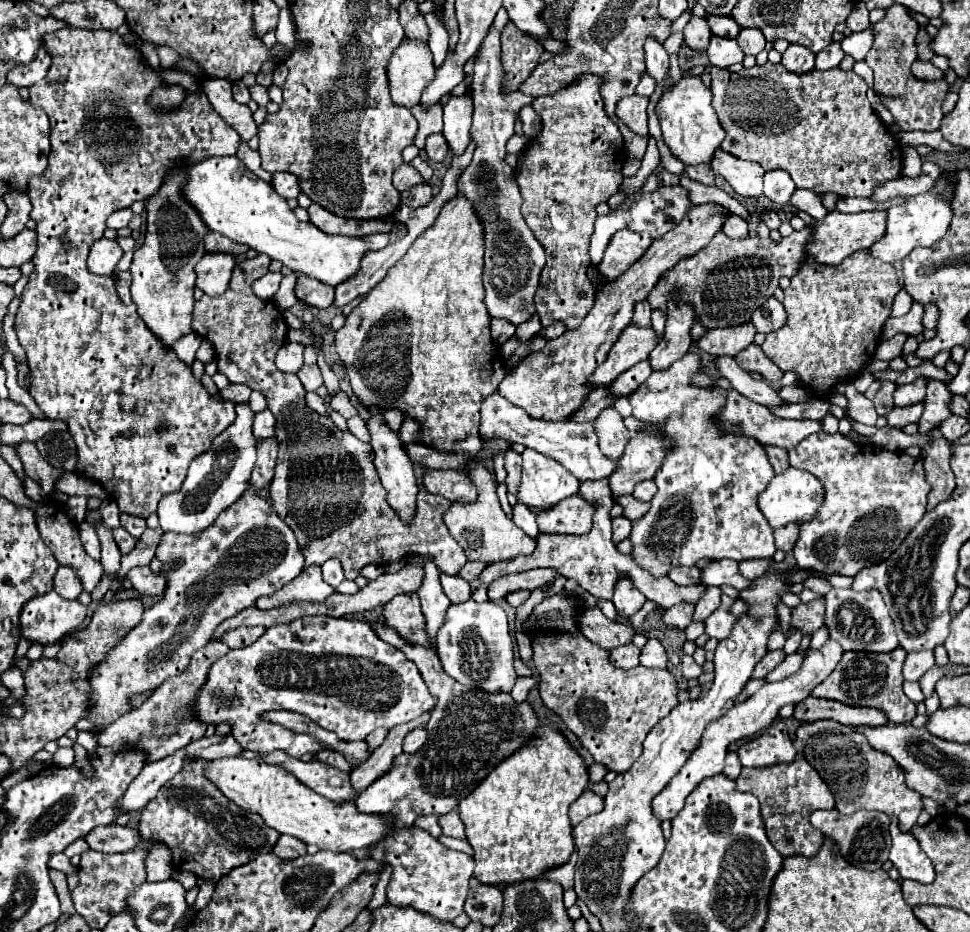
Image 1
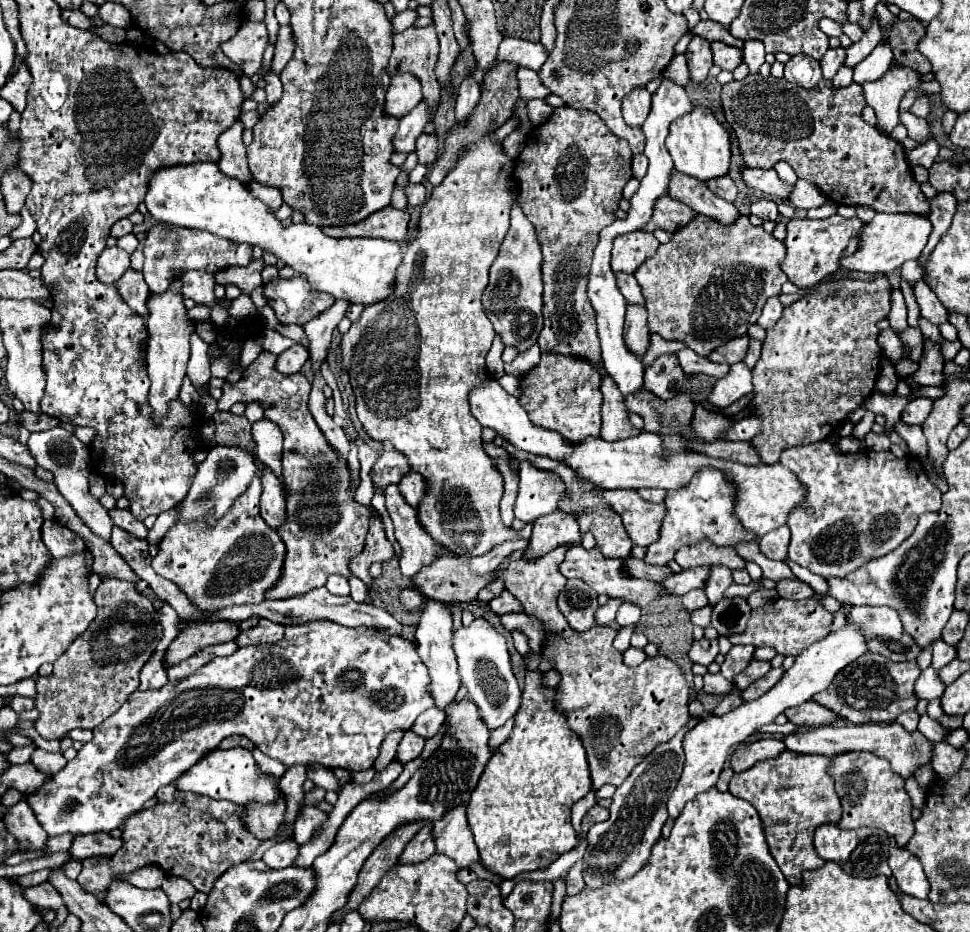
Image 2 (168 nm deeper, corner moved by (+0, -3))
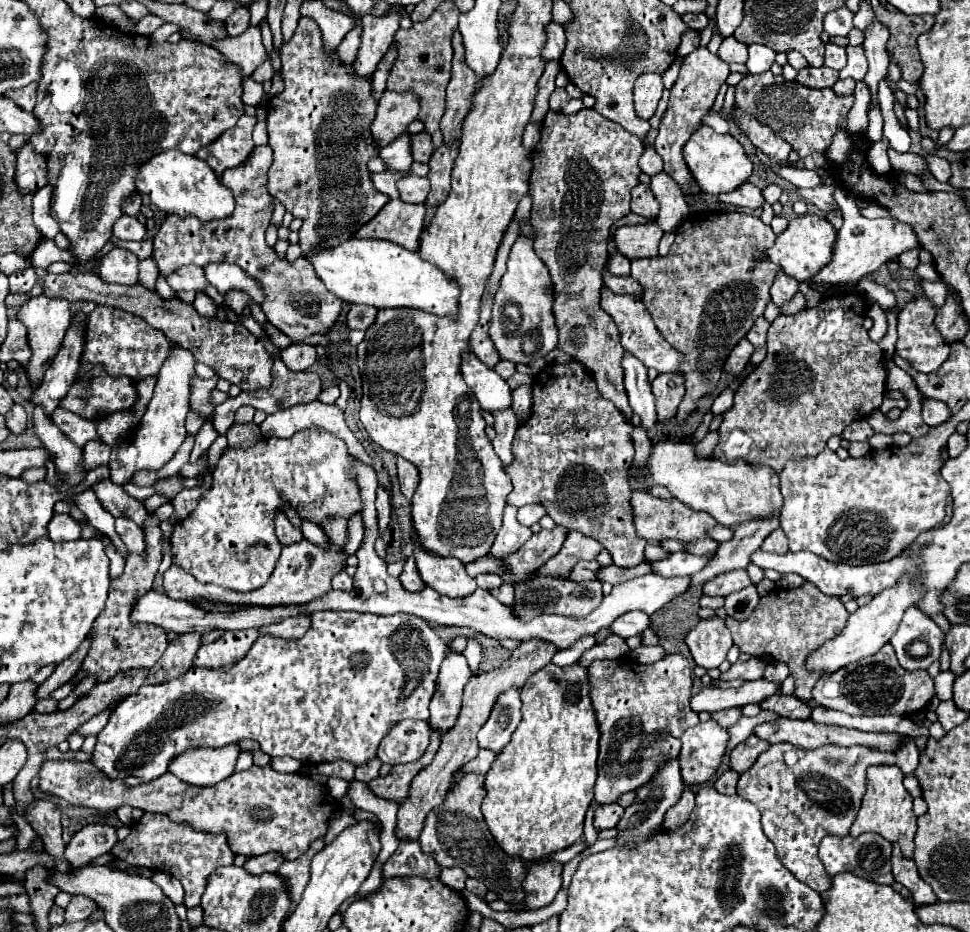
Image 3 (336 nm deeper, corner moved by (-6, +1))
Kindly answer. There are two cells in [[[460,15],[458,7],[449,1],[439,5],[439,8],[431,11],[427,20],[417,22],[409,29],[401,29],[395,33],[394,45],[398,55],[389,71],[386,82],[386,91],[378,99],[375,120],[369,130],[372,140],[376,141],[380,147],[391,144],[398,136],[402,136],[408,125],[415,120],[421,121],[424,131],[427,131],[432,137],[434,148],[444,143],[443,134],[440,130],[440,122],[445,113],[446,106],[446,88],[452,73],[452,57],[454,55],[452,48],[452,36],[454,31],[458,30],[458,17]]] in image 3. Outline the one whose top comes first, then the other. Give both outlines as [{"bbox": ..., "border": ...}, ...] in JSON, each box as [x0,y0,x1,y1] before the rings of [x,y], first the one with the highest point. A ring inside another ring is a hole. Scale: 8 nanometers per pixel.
[{"bbox":[386,1,459,148],"border":[[[445,1],[439,8],[431,11],[427,20],[417,22],[409,29],[399,28],[394,38],[398,55],[389,71],[386,90],[412,91],[419,96],[420,111],[417,120],[425,124],[424,131],[431,135],[434,148],[444,143],[440,122],[445,113],[447,84],[452,77],[452,36],[458,30],[459,15],[458,7]]]},{"bbox":[369,91,420,147],"border":[[[384,91],[383,95],[378,99],[375,120],[369,130],[372,140],[376,141],[380,147],[391,144],[398,136],[402,136],[408,125],[417,120],[420,111],[419,96],[412,91],[408,92],[391,92]]]}]

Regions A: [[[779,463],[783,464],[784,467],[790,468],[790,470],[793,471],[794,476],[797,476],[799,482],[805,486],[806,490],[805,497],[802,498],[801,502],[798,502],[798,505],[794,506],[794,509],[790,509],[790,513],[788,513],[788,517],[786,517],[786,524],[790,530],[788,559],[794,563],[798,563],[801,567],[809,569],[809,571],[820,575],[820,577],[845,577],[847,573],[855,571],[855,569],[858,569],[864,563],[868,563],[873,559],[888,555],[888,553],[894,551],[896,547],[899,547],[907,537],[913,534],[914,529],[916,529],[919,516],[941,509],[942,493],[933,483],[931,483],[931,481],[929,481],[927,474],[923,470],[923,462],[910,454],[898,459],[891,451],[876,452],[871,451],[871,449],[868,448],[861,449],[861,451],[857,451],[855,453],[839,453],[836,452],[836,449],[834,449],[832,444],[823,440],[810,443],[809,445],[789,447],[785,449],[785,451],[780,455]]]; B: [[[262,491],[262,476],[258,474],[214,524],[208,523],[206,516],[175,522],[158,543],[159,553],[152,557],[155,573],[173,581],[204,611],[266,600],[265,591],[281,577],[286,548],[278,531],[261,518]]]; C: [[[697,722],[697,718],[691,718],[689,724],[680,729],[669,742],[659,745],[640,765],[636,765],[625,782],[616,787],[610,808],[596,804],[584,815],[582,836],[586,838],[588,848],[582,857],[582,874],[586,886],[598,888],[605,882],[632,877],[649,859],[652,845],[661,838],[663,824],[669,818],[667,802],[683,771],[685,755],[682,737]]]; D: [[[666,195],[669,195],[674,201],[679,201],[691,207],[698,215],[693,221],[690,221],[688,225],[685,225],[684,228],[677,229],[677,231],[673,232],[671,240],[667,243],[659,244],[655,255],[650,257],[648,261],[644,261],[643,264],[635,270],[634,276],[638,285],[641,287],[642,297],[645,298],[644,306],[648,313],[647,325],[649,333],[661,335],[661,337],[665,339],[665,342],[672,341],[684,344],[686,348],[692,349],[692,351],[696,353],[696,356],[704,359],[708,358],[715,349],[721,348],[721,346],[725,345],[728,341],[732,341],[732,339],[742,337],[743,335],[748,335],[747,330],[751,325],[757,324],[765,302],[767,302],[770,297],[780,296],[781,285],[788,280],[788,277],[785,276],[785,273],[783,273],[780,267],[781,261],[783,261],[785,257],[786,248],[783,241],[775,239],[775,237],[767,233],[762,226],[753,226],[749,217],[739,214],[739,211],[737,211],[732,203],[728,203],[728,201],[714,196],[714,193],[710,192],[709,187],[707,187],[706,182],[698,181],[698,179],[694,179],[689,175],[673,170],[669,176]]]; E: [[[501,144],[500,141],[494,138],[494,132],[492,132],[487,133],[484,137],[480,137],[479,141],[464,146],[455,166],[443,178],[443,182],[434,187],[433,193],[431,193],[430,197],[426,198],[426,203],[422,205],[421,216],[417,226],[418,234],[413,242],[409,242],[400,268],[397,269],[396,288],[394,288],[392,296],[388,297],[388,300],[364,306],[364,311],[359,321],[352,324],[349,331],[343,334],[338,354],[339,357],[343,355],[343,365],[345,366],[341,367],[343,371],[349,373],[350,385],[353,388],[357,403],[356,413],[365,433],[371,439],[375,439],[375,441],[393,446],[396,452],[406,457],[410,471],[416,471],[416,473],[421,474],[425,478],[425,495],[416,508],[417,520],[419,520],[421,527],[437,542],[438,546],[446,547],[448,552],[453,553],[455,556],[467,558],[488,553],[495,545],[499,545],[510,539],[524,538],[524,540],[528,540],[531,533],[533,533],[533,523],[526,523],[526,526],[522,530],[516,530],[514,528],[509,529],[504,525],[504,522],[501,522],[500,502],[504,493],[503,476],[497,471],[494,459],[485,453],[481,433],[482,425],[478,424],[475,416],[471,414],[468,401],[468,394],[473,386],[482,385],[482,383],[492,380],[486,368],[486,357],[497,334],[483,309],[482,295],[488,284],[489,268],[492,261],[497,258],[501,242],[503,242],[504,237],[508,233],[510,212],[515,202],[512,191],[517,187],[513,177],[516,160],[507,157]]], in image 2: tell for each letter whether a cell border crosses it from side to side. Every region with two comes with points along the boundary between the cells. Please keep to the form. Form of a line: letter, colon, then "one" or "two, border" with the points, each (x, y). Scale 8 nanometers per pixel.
A: one
B: one
C: two, border (608, 808), (608, 817), (604, 821), (594, 823), (584, 836)
D: two, border (698, 214), (712, 216), (723, 223), (732, 222), (740, 214)
E: one

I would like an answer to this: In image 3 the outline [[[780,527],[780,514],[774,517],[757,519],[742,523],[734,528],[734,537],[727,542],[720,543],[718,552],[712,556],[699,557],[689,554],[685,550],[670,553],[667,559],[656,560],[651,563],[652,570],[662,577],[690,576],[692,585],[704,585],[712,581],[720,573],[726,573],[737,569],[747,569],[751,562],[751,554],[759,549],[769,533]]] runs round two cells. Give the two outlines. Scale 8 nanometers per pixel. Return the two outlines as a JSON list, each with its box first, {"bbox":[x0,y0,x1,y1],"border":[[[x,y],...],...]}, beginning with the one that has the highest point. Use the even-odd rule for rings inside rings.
[{"bbox":[690,514,780,585],"border":[[[780,514],[774,517],[757,519],[742,523],[734,528],[734,537],[720,543],[718,552],[711,556],[707,566],[690,575],[692,585],[704,585],[712,581],[720,573],[737,569],[747,569],[751,562],[751,554],[759,549],[769,533],[780,527]]]},{"bbox":[651,550,711,577],"border":[[[682,550],[670,553],[667,559],[653,561],[651,565],[652,570],[662,577],[690,576],[706,567],[710,560],[711,556],[699,557]]]}]

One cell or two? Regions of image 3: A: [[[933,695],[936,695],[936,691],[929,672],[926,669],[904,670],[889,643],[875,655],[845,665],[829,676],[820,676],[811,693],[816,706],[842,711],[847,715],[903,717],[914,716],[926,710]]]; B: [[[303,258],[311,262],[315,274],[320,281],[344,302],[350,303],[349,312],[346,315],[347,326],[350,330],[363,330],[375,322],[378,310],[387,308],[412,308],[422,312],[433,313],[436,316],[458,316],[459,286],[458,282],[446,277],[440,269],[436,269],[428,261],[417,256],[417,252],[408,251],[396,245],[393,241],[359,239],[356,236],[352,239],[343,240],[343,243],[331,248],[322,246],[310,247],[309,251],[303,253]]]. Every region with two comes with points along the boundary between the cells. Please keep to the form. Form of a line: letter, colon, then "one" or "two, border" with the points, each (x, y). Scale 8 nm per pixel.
A: one
B: two, border (350, 304), (369, 304), (377, 310)

